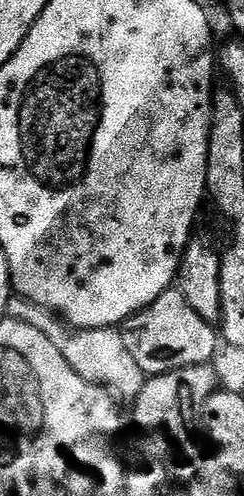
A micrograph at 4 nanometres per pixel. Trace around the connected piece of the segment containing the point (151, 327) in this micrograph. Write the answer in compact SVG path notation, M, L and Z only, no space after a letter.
M177 289L164 291L158 301L130 316L119 328L119 333L126 349L130 349L134 361L138 361L148 377L165 375L183 367L211 364L216 355L216 339L218 343L217 328L198 317Z

